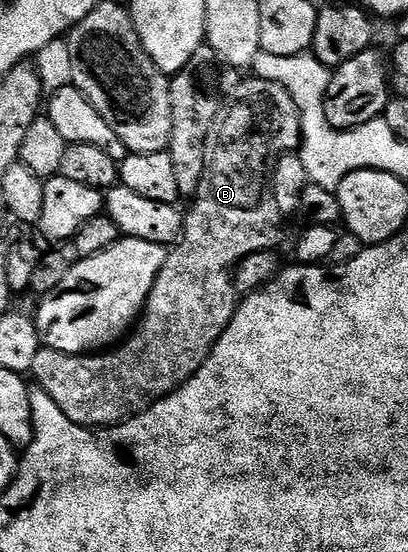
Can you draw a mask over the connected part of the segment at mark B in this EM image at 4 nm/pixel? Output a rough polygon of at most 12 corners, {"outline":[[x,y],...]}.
{"outline":[[281,85],[232,89],[143,314],[114,349],[40,346],[32,380],[92,429],[189,381],[279,239],[298,152]]}

